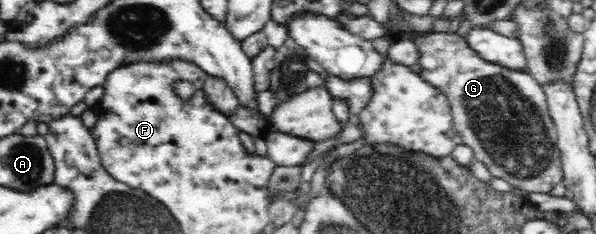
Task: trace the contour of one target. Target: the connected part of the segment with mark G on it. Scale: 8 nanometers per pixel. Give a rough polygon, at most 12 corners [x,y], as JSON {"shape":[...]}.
{"shape":[[457,33],[415,42],[463,144],[526,195],[564,172],[545,87]]}

